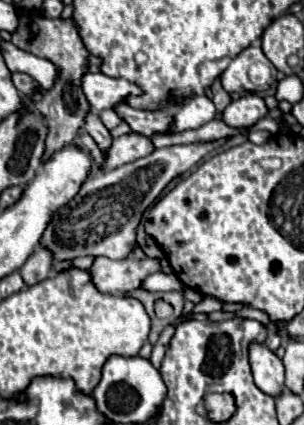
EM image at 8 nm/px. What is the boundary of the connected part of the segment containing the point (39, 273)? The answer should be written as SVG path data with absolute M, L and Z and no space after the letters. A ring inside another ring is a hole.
M38 247L30 257L28 261L20 267L20 275L24 279L26 285L34 285L42 279L46 279L52 271L52 263L54 261L54 255L50 255L50 251L46 251L46 247Z

